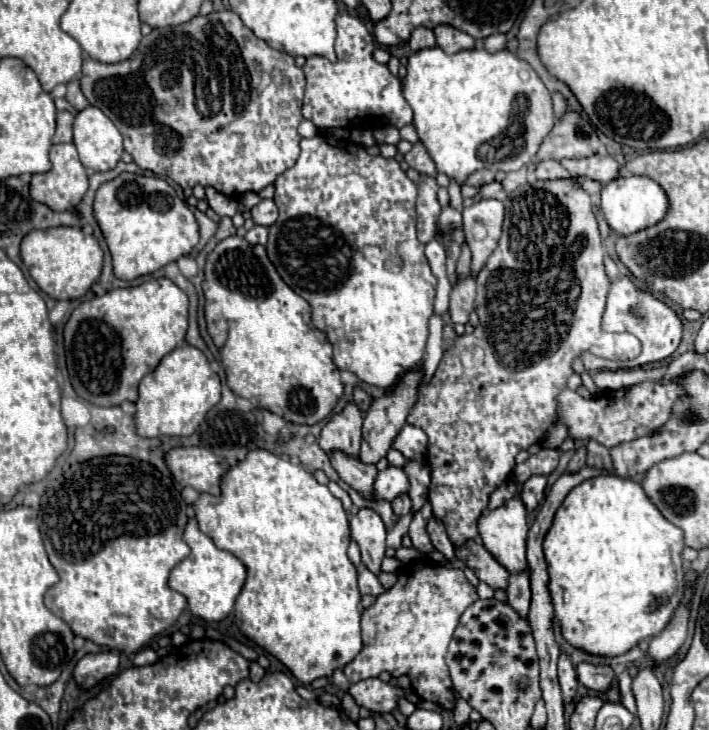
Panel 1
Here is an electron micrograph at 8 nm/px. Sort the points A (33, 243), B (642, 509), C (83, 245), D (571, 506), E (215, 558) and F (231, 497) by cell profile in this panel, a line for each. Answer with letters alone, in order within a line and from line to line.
A C
B D
E
F

